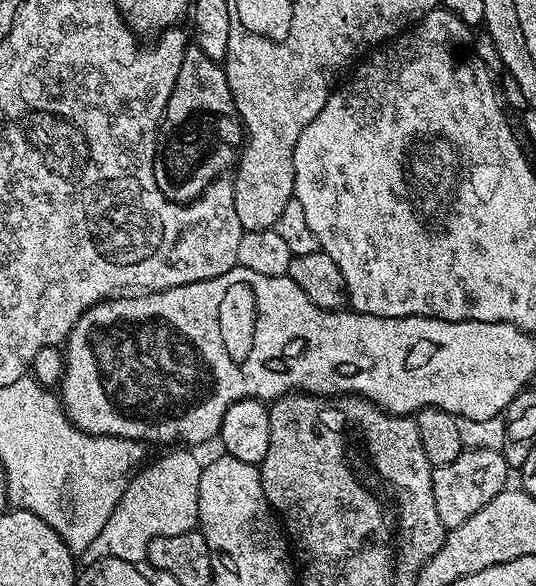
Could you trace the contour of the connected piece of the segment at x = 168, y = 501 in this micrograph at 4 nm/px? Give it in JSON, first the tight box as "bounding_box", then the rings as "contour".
{"bounding_box":[79,448,203,566],"contour":[[[175,448],[168,452],[171,453],[159,457],[151,464],[149,462],[132,475],[109,521],[99,536],[80,553],[79,558],[84,565],[88,566],[107,557],[139,564],[146,559],[147,544],[153,537],[172,537],[196,529],[199,521],[198,488],[203,462],[191,453],[194,451],[187,448]]]}

